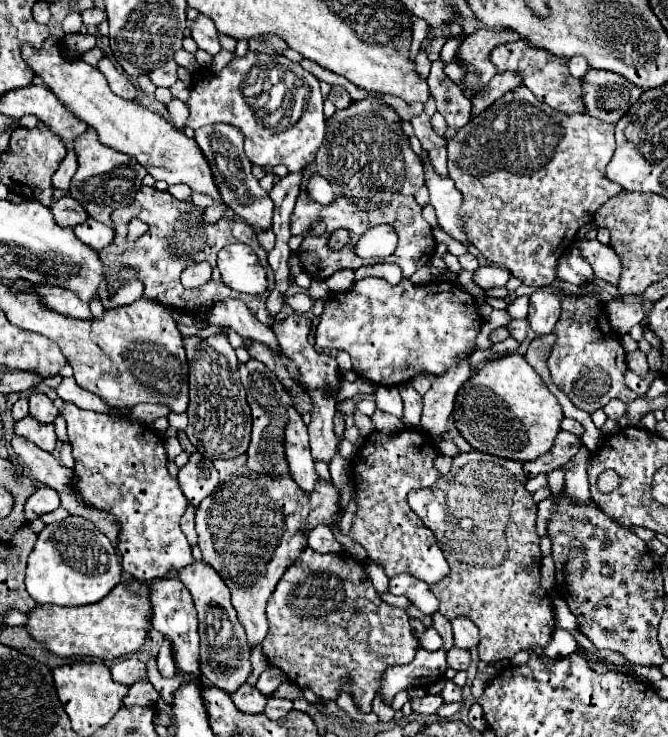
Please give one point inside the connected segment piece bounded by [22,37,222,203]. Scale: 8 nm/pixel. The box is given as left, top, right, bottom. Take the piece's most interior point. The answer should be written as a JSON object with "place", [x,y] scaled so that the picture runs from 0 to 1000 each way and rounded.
{"place":[249,208]}

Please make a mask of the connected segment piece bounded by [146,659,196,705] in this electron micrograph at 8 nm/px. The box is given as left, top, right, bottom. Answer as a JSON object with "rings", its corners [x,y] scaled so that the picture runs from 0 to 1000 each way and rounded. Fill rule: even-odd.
{"rings":[[[225,894],[225,897],[219,900],[219,905],[222,905],[222,924],[231,929],[231,935],[237,938],[237,943],[243,946],[243,951],[246,951],[249,957],[257,957],[257,954],[260,954],[260,940],[266,938],[269,929],[275,929],[275,927],[293,921],[290,916],[275,916],[275,913],[266,913],[266,916],[260,916],[260,919],[249,921],[249,919],[240,916],[240,910],[237,910],[237,905],[234,905],[234,894]]]}

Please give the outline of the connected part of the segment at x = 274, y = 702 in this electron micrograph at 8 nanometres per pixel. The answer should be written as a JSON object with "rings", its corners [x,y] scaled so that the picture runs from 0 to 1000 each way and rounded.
{"rings":[[[401,946],[401,957],[398,957],[398,962],[395,962],[395,970],[398,970],[401,976],[422,976],[422,973],[431,970],[431,965],[437,965],[437,951]]]}

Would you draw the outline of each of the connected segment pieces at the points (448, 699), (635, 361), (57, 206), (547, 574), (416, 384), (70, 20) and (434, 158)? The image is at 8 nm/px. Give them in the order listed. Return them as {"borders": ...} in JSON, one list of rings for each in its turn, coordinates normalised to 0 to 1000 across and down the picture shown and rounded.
{"borders":[[[[668,927],[665,938],[662,938],[662,948],[665,948],[665,954],[683,954],[683,951],[689,951],[689,946],[692,946],[692,938],[689,938],[683,929]]],[[[958,476],[940,479],[940,501],[955,506],[955,509],[967,509],[970,506],[970,493],[967,493],[967,484],[964,487],[958,487],[958,484],[964,484],[964,479],[958,479]]],[[[105,265],[90,267],[78,278],[78,292],[90,308],[114,308],[132,297],[132,289],[126,286],[126,281]]],[[[820,753],[811,760],[810,795],[823,803],[831,795],[829,761],[826,753]]],[[[627,507],[617,514],[615,521],[633,537],[647,524],[650,513],[645,507]]],[[[105,18],[99,20],[99,26],[93,28],[93,42],[96,45],[117,45],[123,37],[123,26],[117,18]]],[[[653,199],[641,210],[644,210],[644,221],[653,227],[653,232],[659,232],[659,237],[671,237],[671,229],[668,229],[668,199]]]]}

